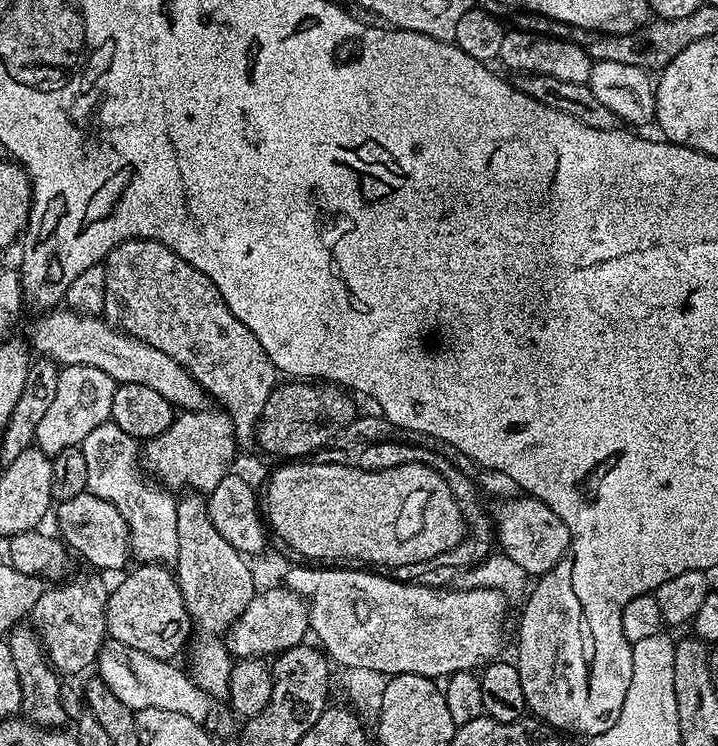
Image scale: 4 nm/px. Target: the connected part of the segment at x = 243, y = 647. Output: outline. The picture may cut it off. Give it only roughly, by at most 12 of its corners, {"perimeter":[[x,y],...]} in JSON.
{"perimeter":[[286,586],[257,591],[232,623],[236,658],[305,643],[308,601]]}

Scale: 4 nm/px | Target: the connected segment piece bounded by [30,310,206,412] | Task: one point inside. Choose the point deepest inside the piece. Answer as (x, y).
(66, 337)

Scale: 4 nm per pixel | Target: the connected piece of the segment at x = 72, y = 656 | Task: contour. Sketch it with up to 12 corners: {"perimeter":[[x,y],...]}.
{"perimeter":[[103,575],[45,587],[30,615],[64,678],[108,636]]}

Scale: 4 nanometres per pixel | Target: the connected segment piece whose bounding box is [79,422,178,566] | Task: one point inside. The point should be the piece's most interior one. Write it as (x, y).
(113, 458)

